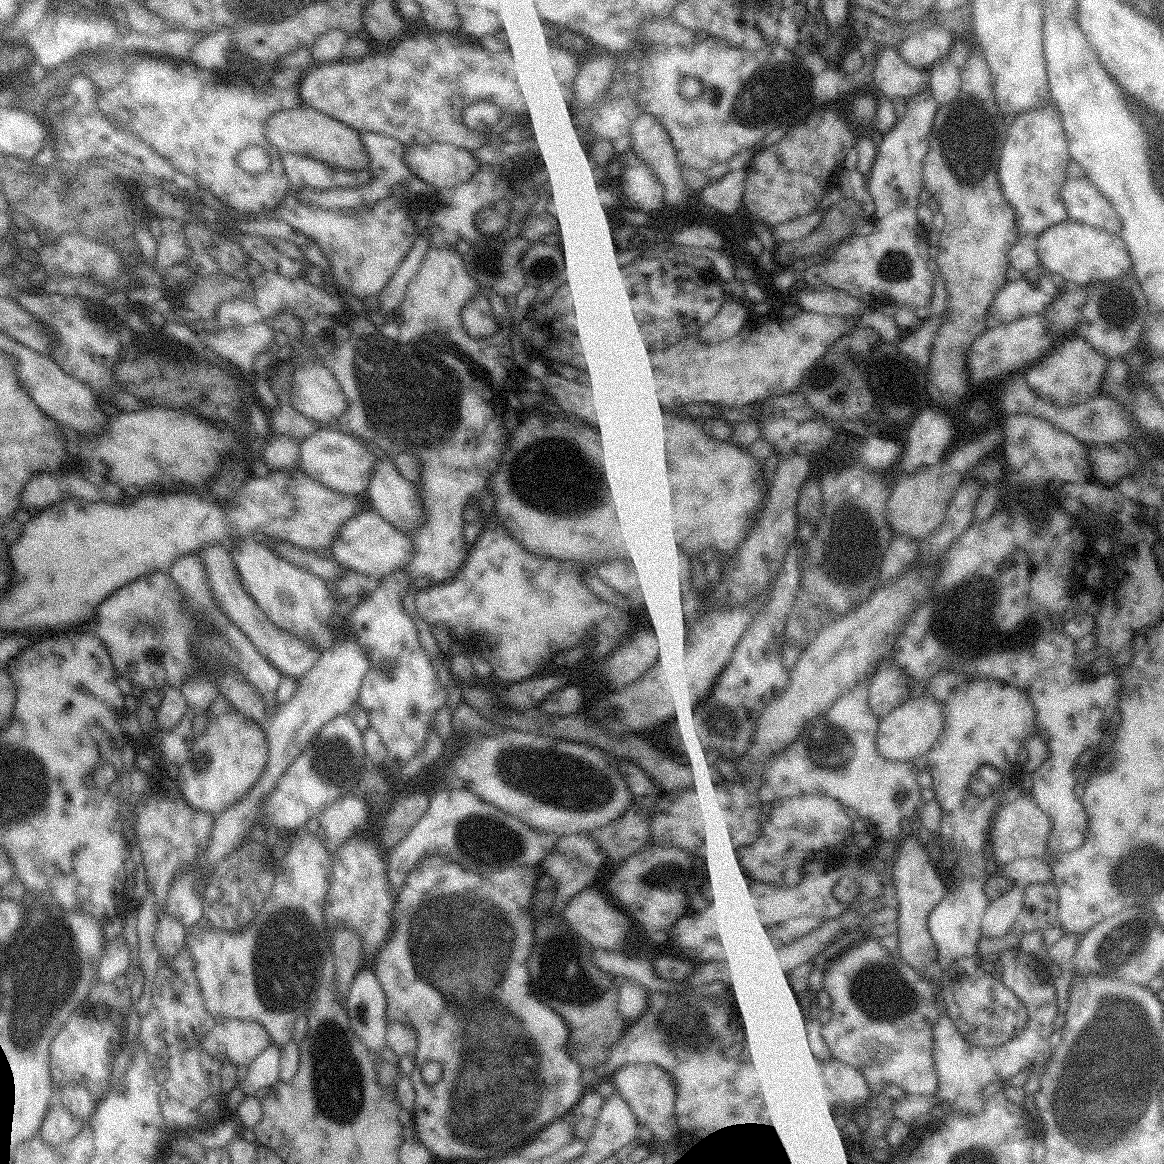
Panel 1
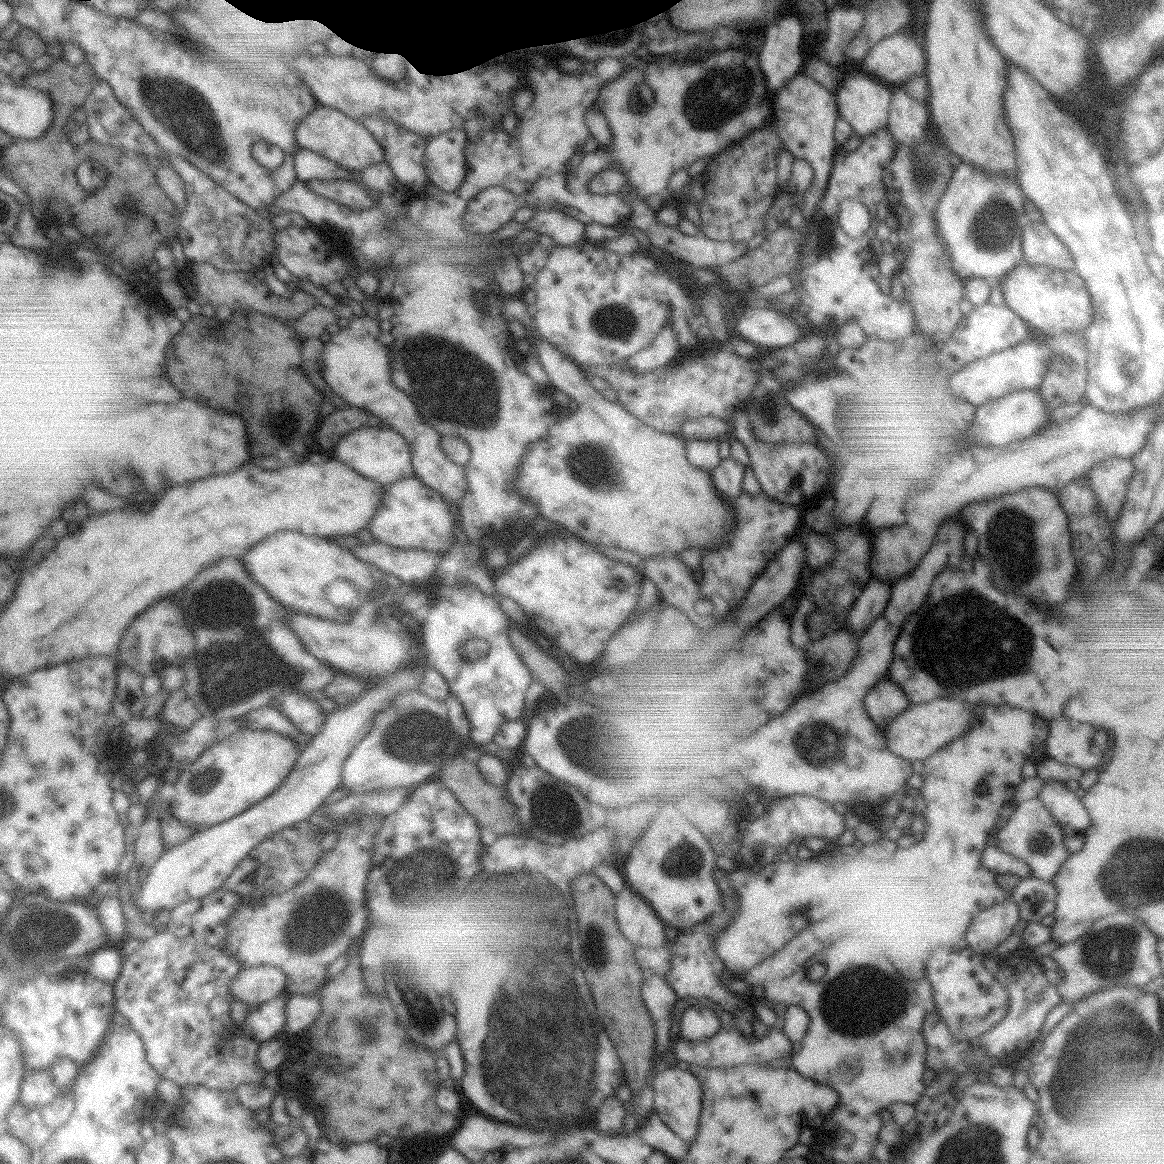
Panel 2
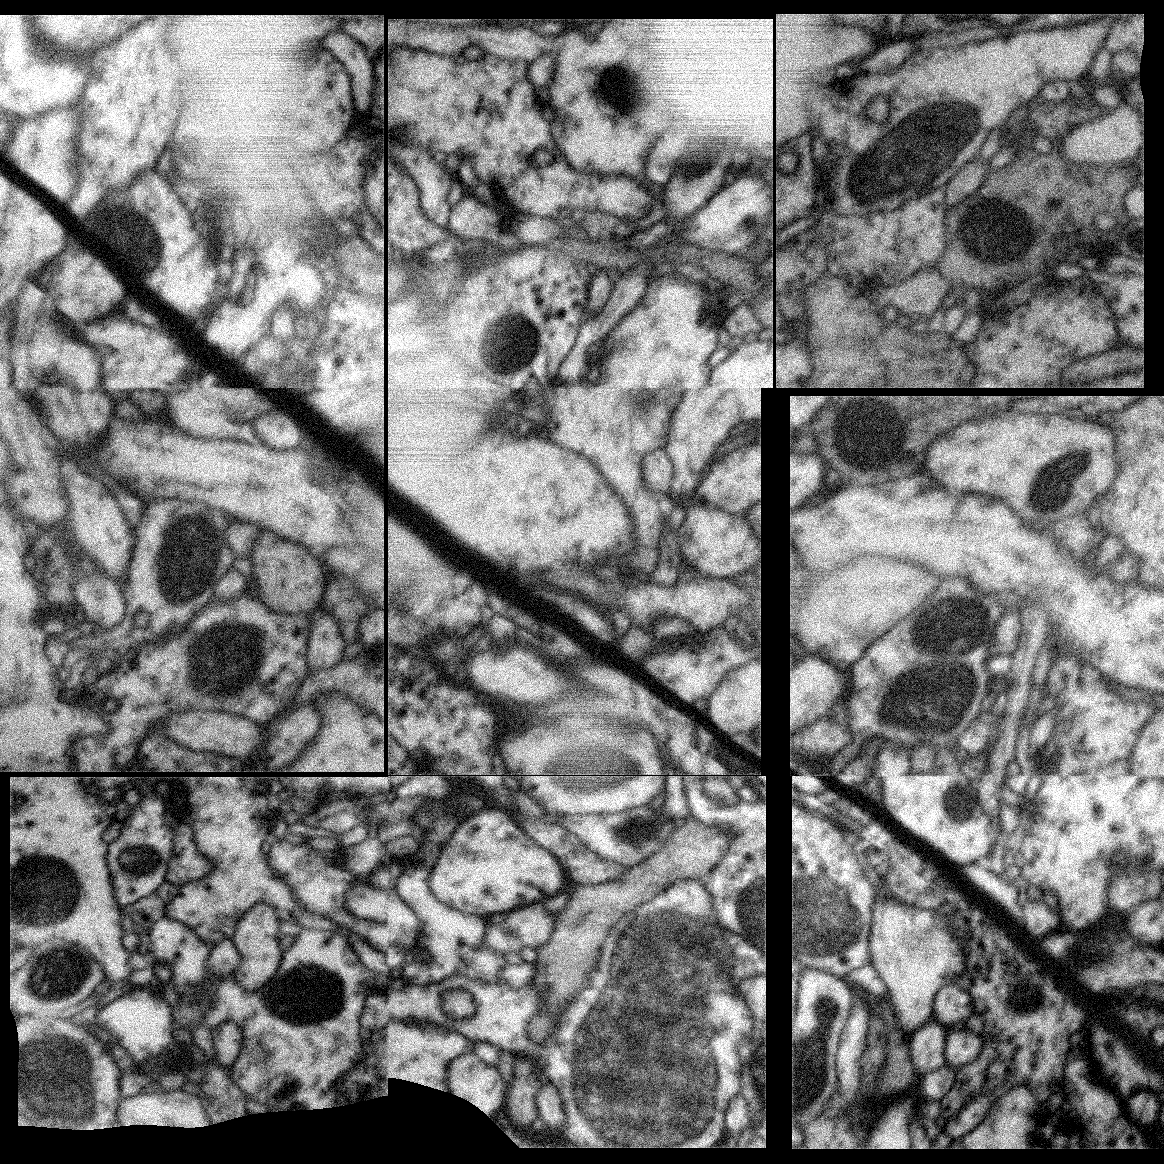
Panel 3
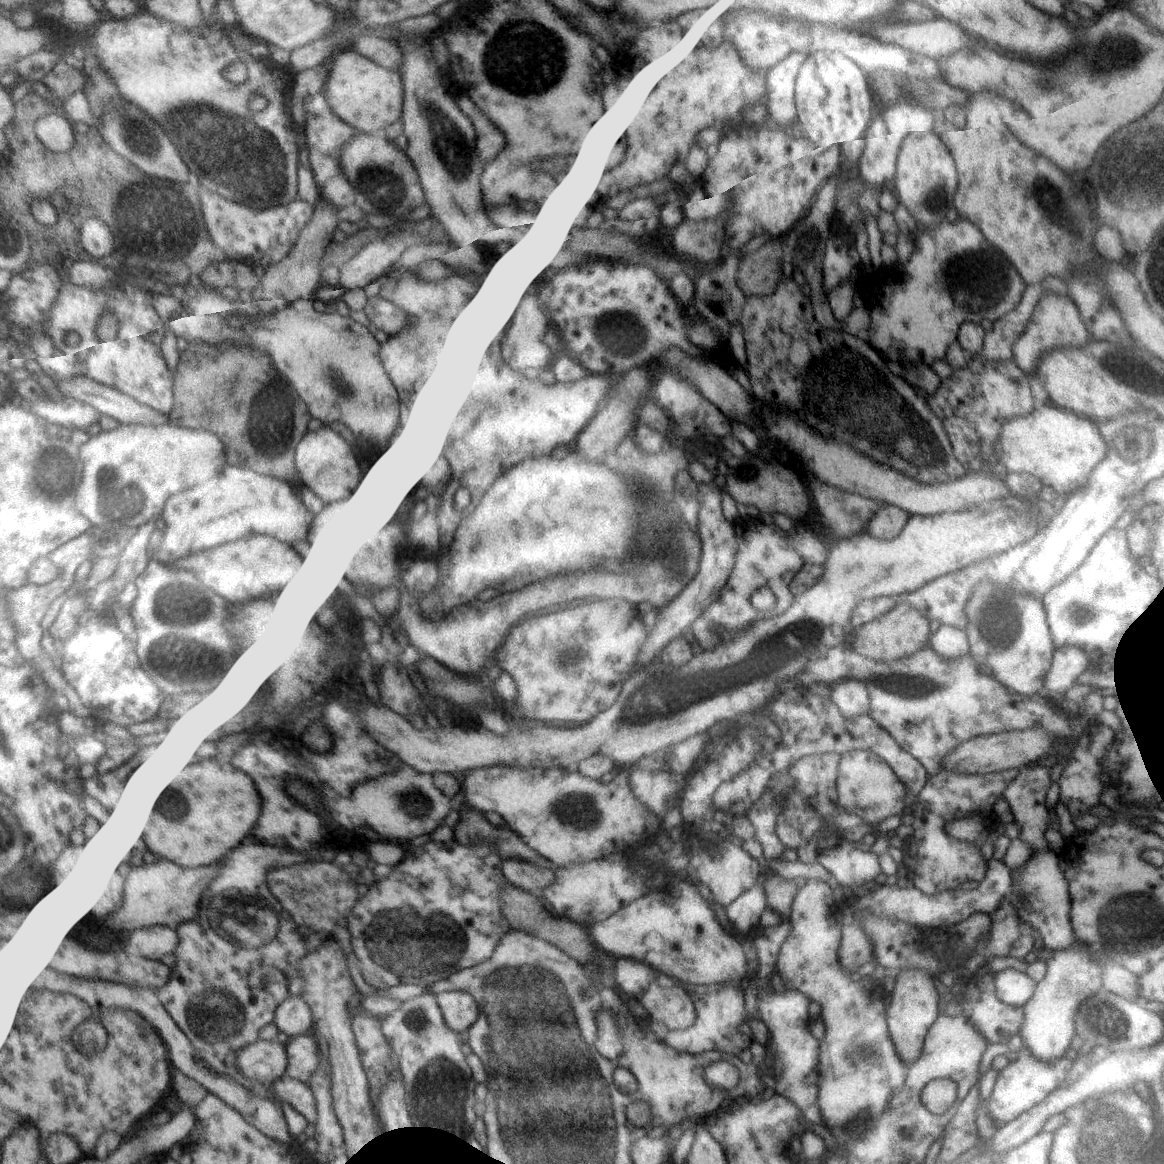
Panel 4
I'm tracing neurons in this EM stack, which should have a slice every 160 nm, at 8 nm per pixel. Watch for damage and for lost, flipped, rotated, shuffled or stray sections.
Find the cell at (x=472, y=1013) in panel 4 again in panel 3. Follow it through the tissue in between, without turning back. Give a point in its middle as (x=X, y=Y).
(x=755, y=990)

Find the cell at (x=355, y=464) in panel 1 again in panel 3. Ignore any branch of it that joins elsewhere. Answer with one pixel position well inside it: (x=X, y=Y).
(x=749, y=474)

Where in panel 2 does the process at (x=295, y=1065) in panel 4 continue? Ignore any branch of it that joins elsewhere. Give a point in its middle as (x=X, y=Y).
(x=302, y=1012)

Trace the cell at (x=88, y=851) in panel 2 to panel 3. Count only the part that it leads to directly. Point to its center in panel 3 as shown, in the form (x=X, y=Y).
(x=1090, y=801)

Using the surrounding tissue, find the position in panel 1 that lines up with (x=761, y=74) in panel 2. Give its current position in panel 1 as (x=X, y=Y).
(x=816, y=70)

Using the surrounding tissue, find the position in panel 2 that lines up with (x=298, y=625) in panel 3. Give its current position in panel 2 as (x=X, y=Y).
(x=885, y=616)

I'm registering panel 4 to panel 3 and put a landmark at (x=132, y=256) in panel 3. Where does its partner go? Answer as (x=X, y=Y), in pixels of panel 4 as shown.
(x=981, y=284)

